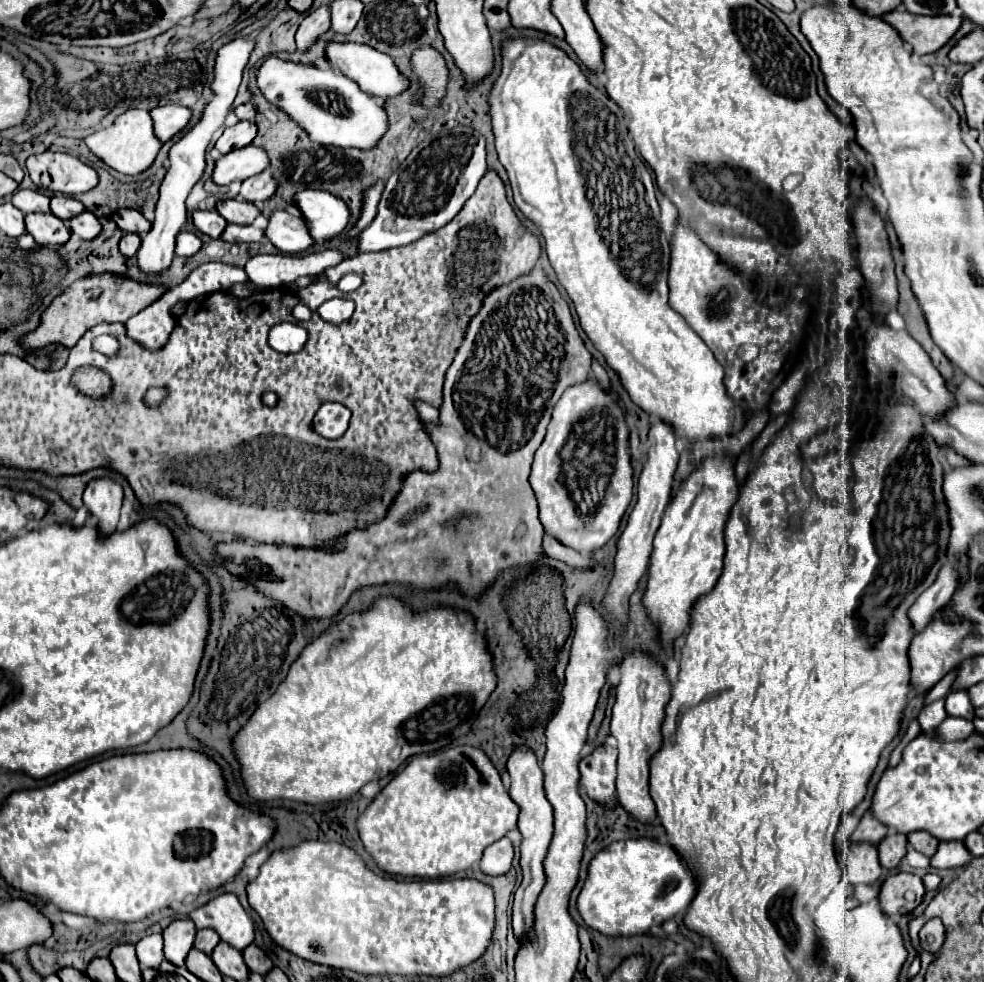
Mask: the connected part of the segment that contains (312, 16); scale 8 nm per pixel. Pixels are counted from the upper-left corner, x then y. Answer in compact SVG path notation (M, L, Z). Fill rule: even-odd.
M327 7L311 9L295 33L297 49L303 53L309 51L327 29L329 29L329 9Z

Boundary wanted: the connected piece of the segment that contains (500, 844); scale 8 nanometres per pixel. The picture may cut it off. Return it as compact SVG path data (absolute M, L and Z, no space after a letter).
M503 837L485 849L479 869L487 875L505 875L513 865L513 857L515 857L515 851L513 851L511 839Z

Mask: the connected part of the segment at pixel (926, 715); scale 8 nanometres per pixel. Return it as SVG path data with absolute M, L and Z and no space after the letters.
M939 699L939 701L933 701L927 707L923 707L917 719L919 719L923 731L933 731L933 729L937 729L945 721L945 717L947 717L945 701Z

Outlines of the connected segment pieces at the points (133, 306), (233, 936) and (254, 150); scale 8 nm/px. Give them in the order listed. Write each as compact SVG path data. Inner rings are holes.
M95 275L73 283L61 297L53 299L49 309L41 317L41 325L29 333L23 343L27 349L41 349L51 343L63 343L65 347L75 347L79 337L99 323L125 323L129 317L137 315L141 309L157 301L165 293L159 285L143 285L121 275Z
M223 893L217 899L211 899L203 907L189 913L197 929L215 929L221 941L243 951L255 941L255 927L239 899L233 893ZM251 941L251 943L245 943Z
M249 145L243 149L235 149L223 155L221 159L217 159L213 169L213 181L217 185L227 187L229 183L235 183L235 181L241 183L253 175L259 175L269 165L271 165L269 153L263 147Z

